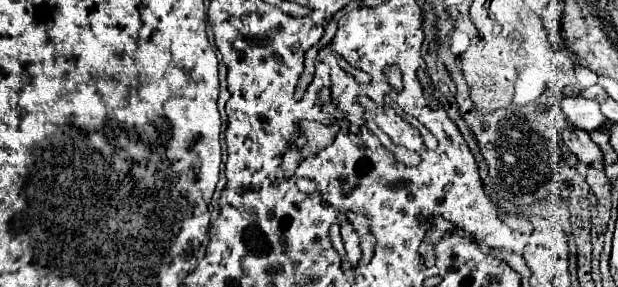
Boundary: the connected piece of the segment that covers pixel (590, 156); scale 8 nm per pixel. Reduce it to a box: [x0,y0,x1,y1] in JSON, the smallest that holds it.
[560,126,602,168]

